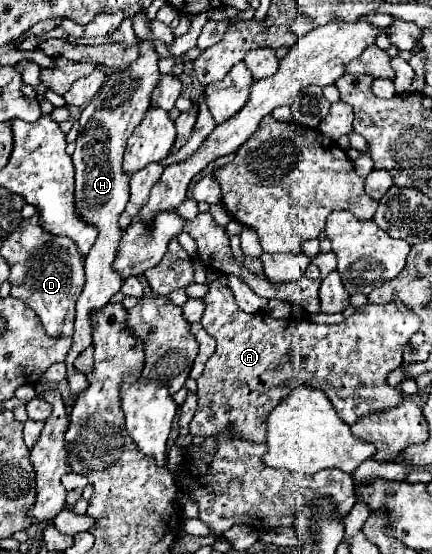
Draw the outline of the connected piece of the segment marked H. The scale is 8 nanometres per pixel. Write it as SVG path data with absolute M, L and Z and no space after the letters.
M138 40L138 58L132 66L116 70L108 74L106 82L92 98L92 102L80 114L80 130L76 138L76 152L72 154L74 168L76 168L76 188L74 188L74 204L76 216L84 218L84 222L96 226L98 238L92 250L86 256L86 286L76 300L76 326L72 336L72 348L64 360L66 364L66 382L72 390L72 400L88 388L86 374L74 368L76 358L82 354L84 348L92 344L92 314L102 310L108 300L120 290L122 280L120 274L112 270L112 262L116 258L116 248L122 238L122 230L118 228L118 218L128 204L130 188L128 188L128 174L122 168L122 156L126 150L126 140L130 138L132 130L142 122L146 108L150 106L150 94L158 82L158 54L154 50L152 40Z

